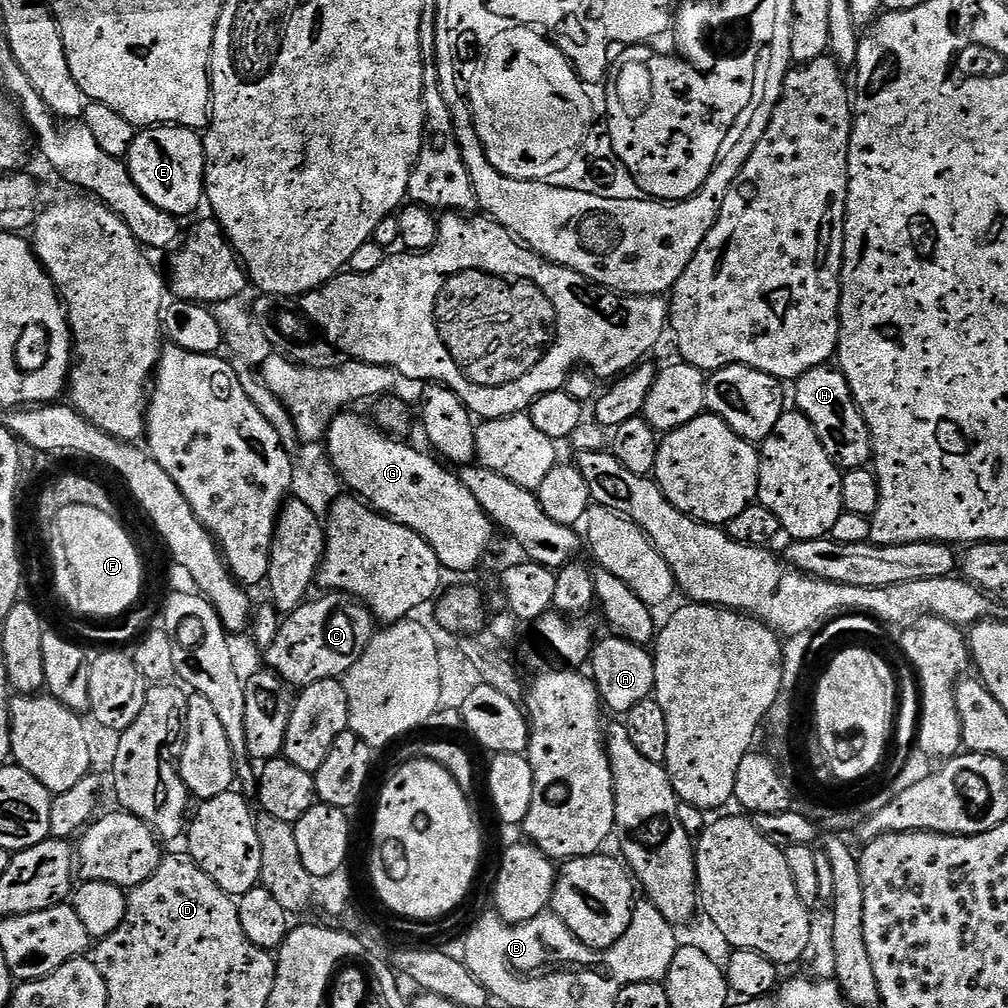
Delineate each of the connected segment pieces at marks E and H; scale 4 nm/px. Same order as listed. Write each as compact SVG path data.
M153 126L137 131L126 163L138 190L166 214L185 218L205 199L204 142L199 131L179 126Z
M836 366L815 368L795 381L795 407L814 426L821 442L841 469L868 468L874 460L872 431L846 382L843 372Z

